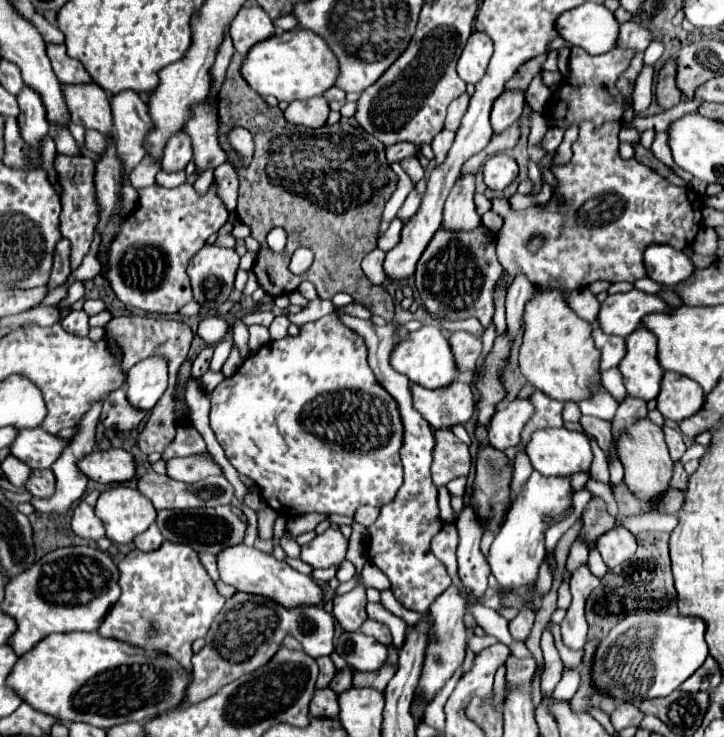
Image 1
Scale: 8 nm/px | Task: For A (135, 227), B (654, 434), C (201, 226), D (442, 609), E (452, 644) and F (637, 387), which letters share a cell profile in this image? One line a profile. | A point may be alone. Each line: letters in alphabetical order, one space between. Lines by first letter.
A C
B
D E
F

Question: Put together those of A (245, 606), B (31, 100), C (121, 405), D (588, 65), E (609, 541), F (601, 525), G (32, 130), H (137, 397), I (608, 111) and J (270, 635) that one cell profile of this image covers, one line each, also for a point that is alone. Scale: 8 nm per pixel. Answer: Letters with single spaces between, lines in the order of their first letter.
A J
B G
C
D I
E
F
H

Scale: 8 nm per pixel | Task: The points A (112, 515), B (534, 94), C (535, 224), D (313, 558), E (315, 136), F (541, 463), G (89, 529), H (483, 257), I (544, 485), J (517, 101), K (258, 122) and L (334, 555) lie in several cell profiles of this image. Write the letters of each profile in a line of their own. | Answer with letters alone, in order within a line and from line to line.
A
B
C
D L
E K
F
G
H
I
J

